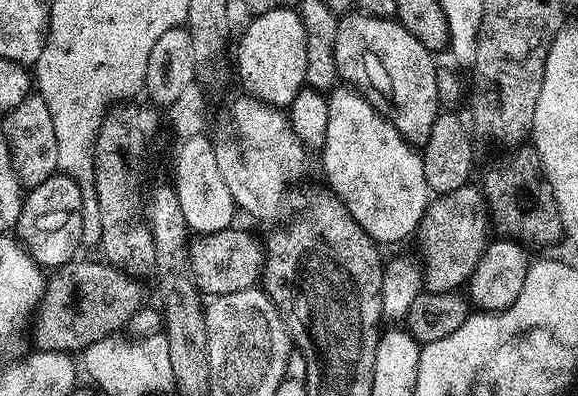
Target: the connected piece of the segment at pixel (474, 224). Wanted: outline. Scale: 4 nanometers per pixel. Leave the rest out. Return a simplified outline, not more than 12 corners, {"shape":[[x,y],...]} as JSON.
{"shape":[[470,184],[436,195],[423,286],[460,291],[491,241],[484,193]]}

